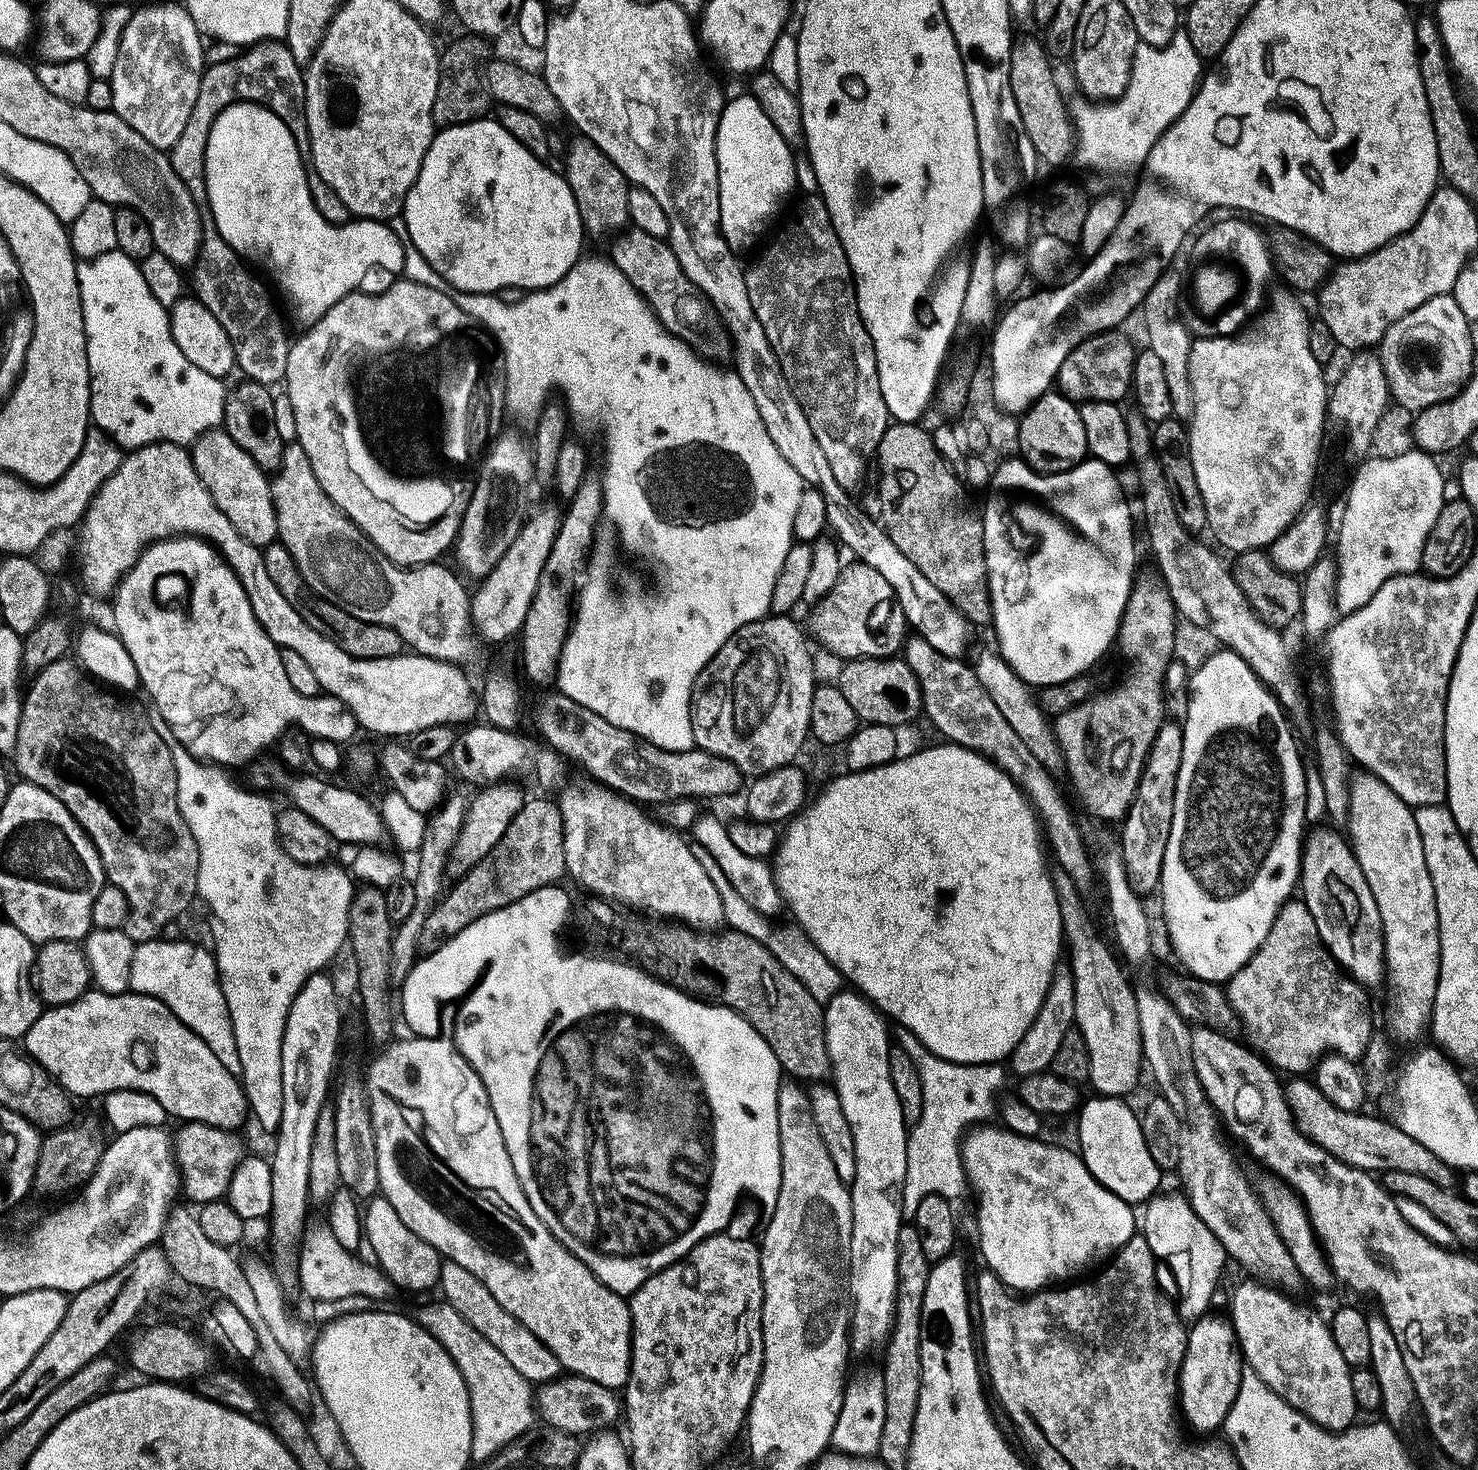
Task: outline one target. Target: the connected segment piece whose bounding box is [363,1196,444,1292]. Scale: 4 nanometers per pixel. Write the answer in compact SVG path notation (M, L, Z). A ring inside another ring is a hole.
M383 1196L372 1198L365 1207L363 1217L365 1241L371 1246L377 1265L388 1276L393 1287L399 1291L422 1292L432 1288L434 1290L439 1285L443 1257L402 1222L388 1199Z

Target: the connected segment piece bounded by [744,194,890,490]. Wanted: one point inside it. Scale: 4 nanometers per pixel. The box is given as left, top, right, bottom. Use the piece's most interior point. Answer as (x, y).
(802, 287)

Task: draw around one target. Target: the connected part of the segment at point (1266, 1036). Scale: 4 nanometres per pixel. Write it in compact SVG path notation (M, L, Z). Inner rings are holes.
M1303 899L1289 900L1288 905L1278 914L1270 938L1266 938L1248 965L1233 980L1228 981L1226 991L1239 1023L1244 1028L1248 1027L1249 1034L1253 1036L1251 1043L1273 1069L1281 1073L1292 1072L1288 1074L1296 1078L1303 1077L1311 1073L1325 1056L1333 1054L1360 1062L1367 1057L1368 1049L1374 1043L1369 993L1332 957L1322 942L1322 934L1318 934L1318 922L1314 922L1314 914L1310 914Z

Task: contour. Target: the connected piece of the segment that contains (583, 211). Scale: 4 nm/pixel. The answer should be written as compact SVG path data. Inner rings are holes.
M576 138L576 141L569 146L566 179L576 199L585 233L589 237L612 235L615 237L629 227L630 185L628 179L624 177L622 170L618 170L618 166L614 166L614 162L610 162L602 154L602 150L598 150L598 146L594 146L594 142Z

